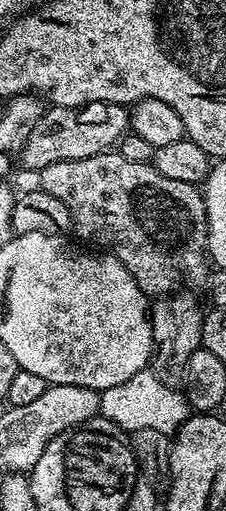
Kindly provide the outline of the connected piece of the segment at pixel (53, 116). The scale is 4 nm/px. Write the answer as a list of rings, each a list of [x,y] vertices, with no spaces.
[[[88,102],[87,105],[51,106],[44,109],[40,122],[29,134],[28,142],[24,144],[21,153],[22,169],[41,171],[49,168],[49,164],[57,164],[61,160],[85,160],[89,156],[106,154],[114,151],[119,142],[129,133],[131,115],[128,107],[122,102]]]

